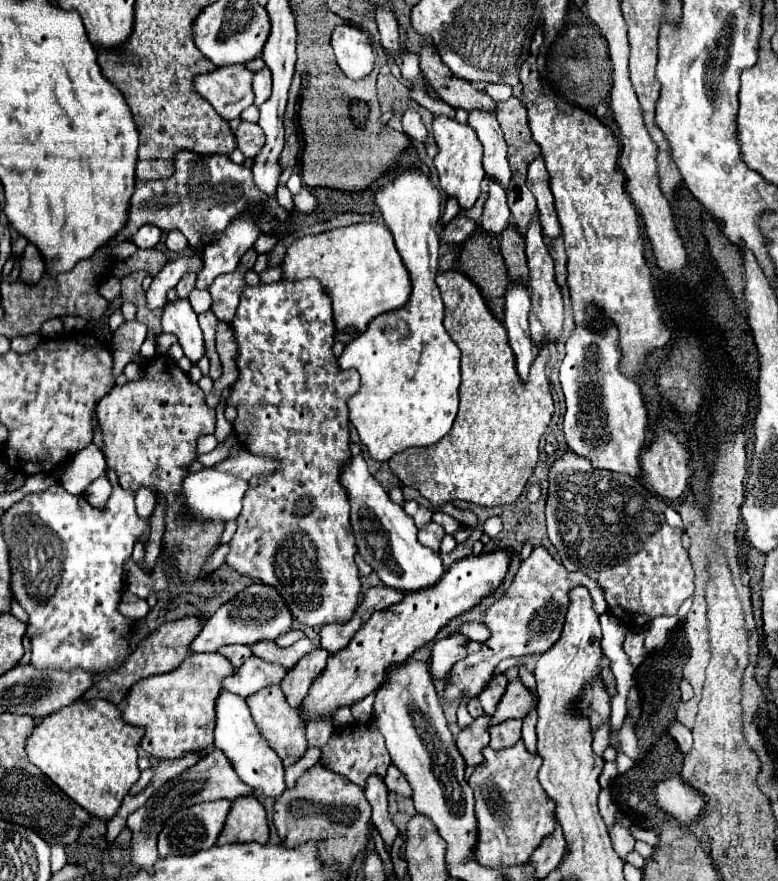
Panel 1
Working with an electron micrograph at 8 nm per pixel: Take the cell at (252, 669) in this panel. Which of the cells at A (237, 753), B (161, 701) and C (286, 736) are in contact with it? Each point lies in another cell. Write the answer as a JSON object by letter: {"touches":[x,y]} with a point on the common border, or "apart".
{"A":{"touches":[234,693]},"B":{"touches":[225,677]},"C":{"touches":[262,688]}}

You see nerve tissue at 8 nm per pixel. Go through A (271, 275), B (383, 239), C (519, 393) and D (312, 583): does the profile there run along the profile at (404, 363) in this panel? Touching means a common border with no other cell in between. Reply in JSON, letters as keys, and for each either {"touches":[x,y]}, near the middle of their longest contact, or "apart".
{"A":"apart","B":{"touches":[409,278]},"C":{"touches":[460,373]},"D":{"touches":[358,388]}}

